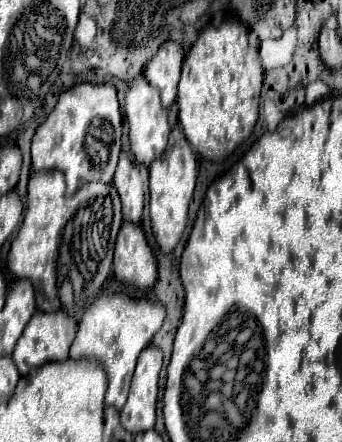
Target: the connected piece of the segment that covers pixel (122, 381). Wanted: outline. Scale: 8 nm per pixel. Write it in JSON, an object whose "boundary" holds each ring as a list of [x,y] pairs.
{"boundary":[[[124,293],[100,295],[84,311],[76,339],[70,349],[70,359],[96,359],[104,365],[108,377],[106,405],[120,409],[126,403],[130,379],[134,375],[136,359],[144,347],[148,347],[152,335],[162,327],[164,307],[160,303],[150,303],[144,299],[130,299]]]}

